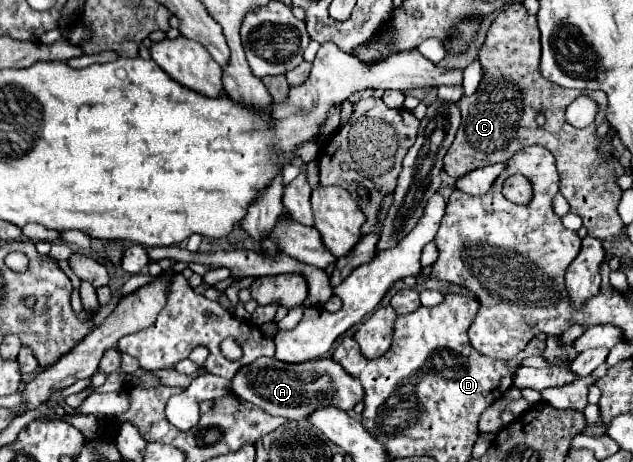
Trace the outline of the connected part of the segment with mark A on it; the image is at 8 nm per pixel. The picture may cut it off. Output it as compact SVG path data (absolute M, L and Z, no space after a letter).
M260 357L236 373L232 379L232 389L238 397L262 407L270 415L280 415L290 421L304 421L312 411L316 411L316 407L334 405L342 411L350 411L356 407L356 403L364 401L364 387L360 381L350 377L332 359L286 365L270 357Z

